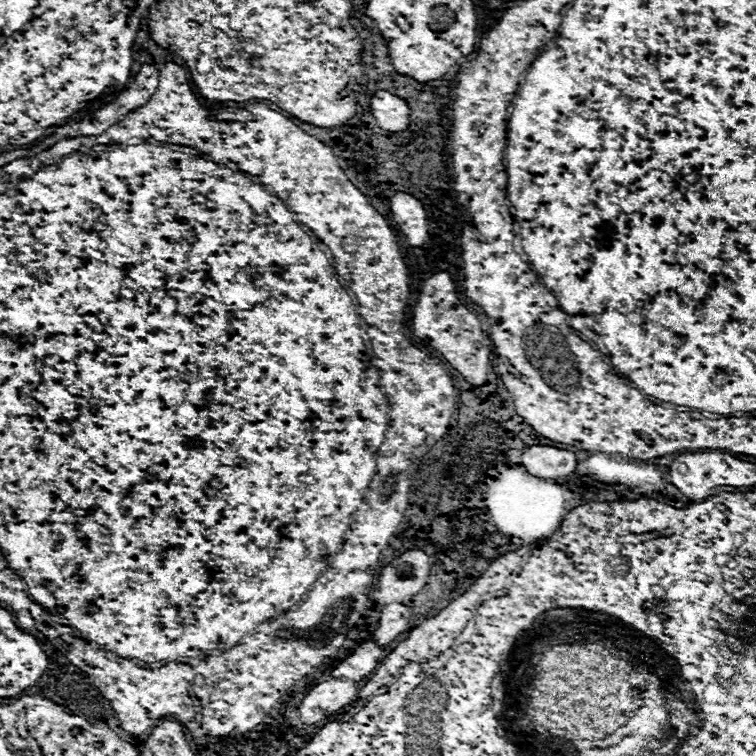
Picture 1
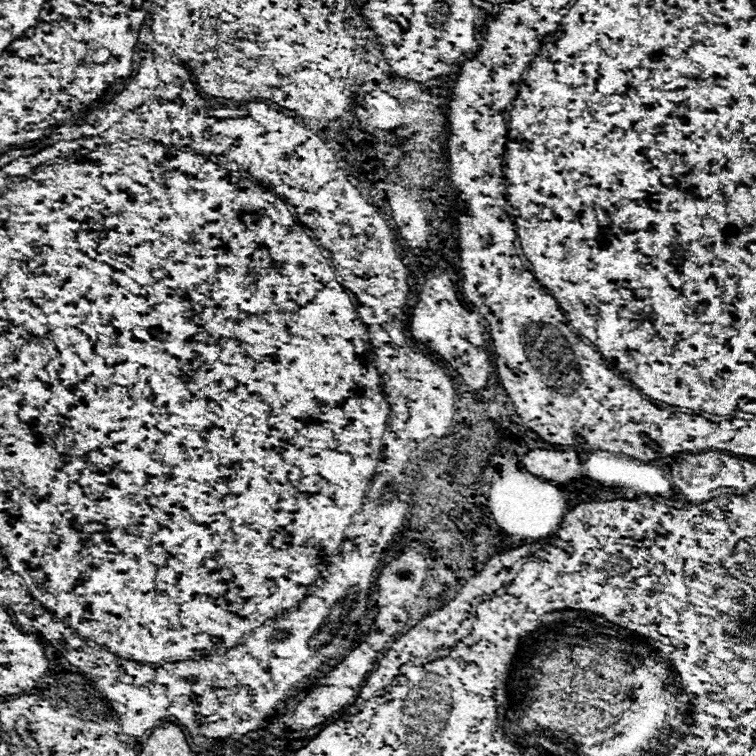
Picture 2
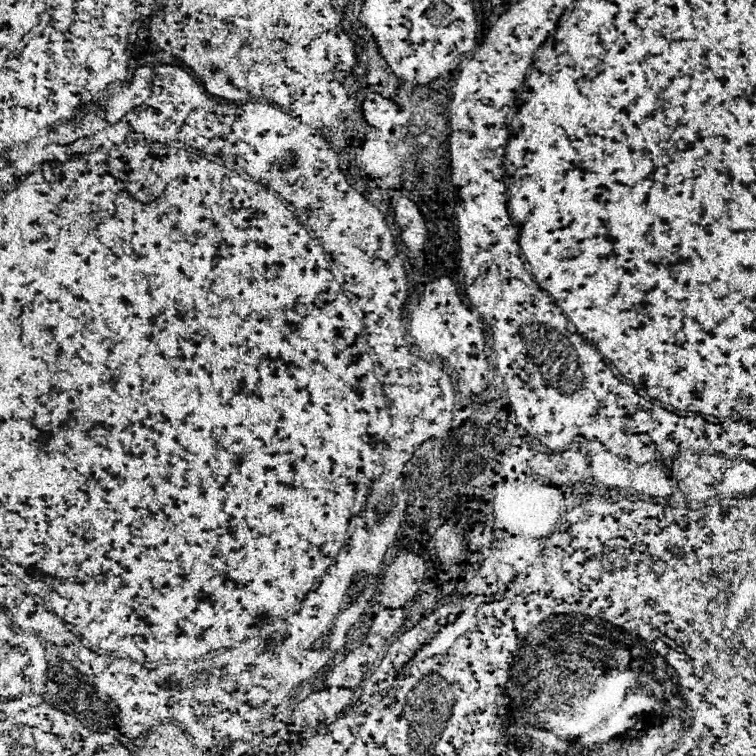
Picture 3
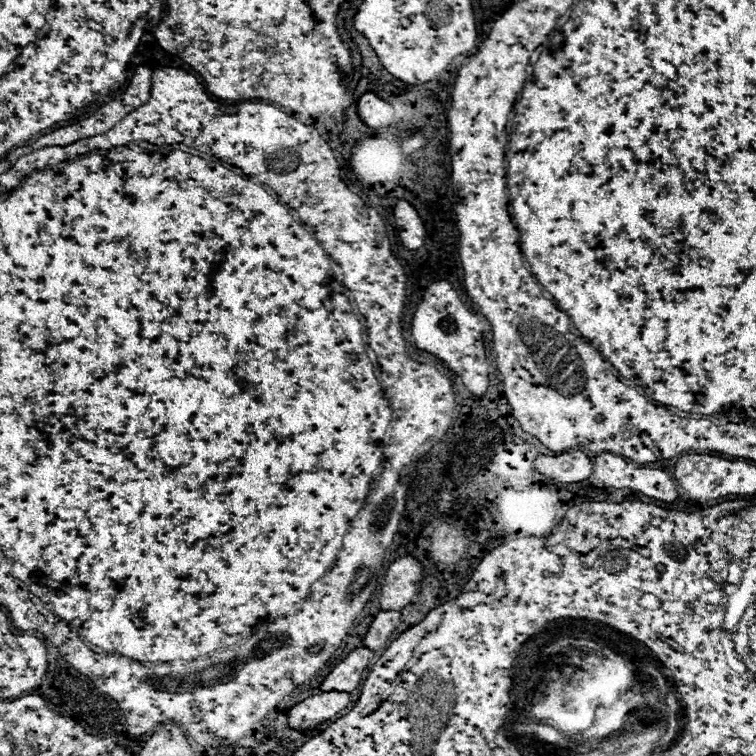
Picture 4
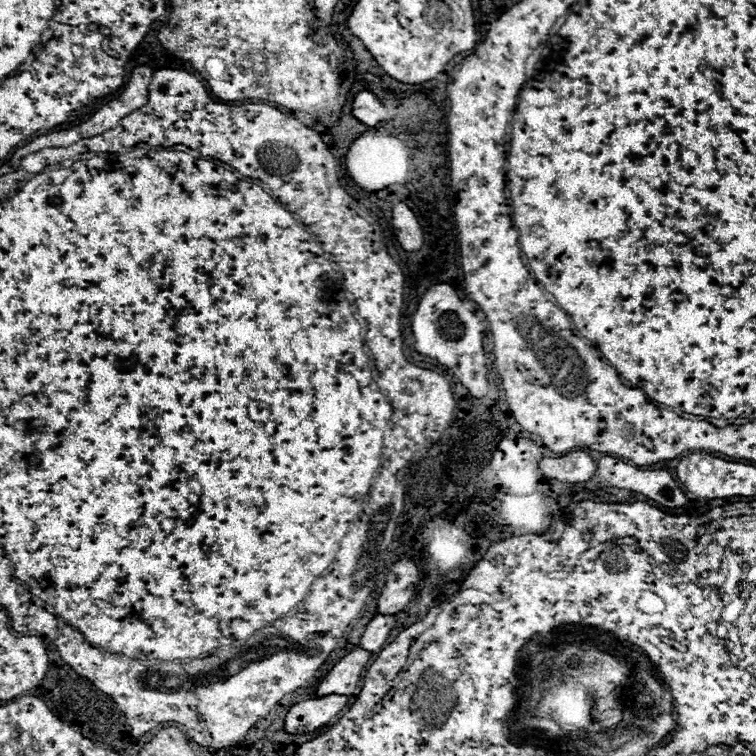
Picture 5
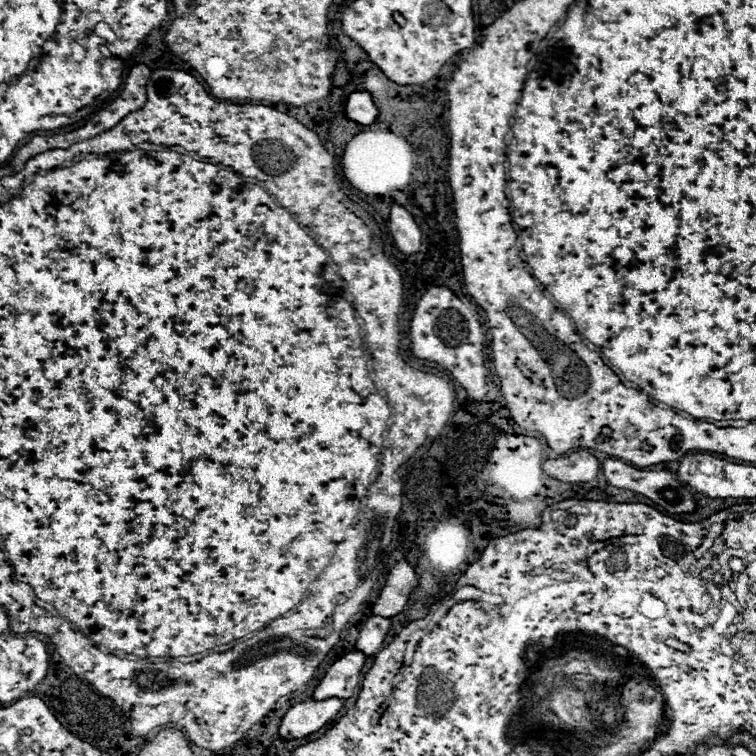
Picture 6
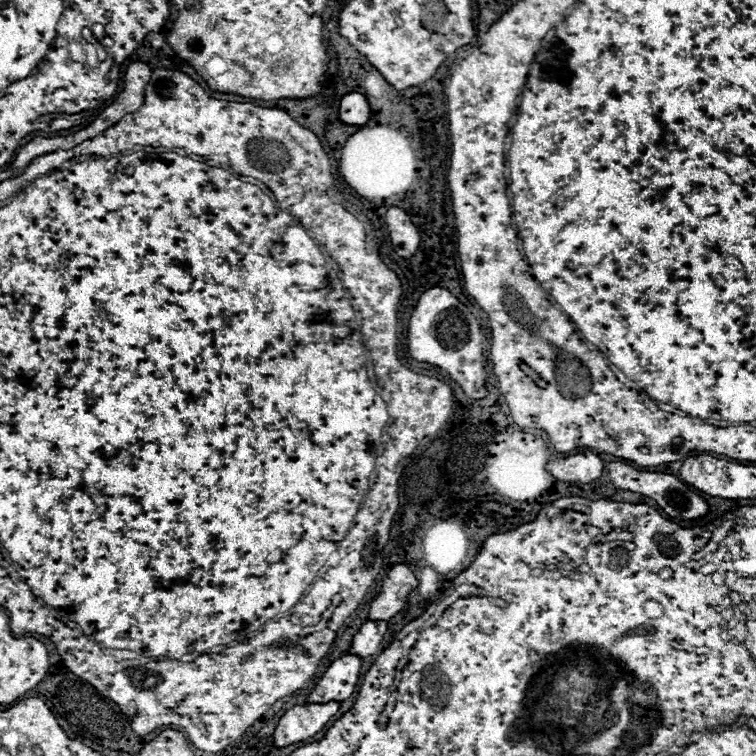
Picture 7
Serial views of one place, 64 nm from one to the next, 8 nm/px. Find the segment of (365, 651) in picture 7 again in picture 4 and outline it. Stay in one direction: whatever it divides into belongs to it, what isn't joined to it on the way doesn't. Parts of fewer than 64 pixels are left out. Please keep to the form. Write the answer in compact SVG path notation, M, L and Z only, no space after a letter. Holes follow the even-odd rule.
M380 610L376 614L376 618L370 624L368 634L364 636L364 646L372 652L382 652L380 648L386 644L386 640L390 638L390 634L396 630L396 626L400 624L400 612L398 610Z

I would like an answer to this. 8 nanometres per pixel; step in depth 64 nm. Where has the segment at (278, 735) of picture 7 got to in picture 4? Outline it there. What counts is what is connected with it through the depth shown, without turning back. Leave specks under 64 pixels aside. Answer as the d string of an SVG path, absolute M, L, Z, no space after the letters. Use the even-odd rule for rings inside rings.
M320 692L316 696L310 696L290 710L288 714L290 728L294 730L314 728L322 722L332 720L348 704L350 704L348 692Z

